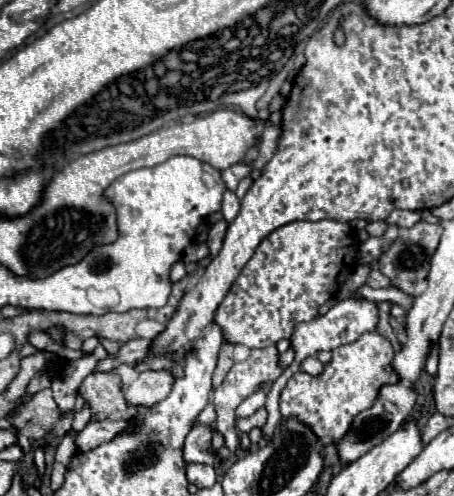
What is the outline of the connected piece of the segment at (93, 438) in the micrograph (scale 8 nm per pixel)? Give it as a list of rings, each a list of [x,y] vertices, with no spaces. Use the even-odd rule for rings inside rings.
[[[90,420],[90,424],[86,424],[86,428],[76,436],[78,452],[88,452],[88,450],[94,450],[96,446],[100,446],[104,442],[110,442],[126,426],[128,426],[128,420],[118,420],[118,422]]]

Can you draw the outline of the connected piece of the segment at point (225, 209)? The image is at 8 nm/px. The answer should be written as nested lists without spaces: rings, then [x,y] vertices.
[[[226,190],[224,192],[224,198],[222,198],[222,214],[224,214],[224,220],[226,222],[232,222],[240,212],[240,200],[236,198],[234,192]]]

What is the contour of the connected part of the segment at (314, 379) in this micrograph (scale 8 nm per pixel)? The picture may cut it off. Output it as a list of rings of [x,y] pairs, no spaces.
[[[378,332],[364,334],[360,340],[332,350],[332,360],[324,366],[320,376],[296,372],[288,380],[280,394],[282,420],[298,416],[316,432],[322,444],[340,442],[346,436],[346,430],[350,430],[354,414],[374,406],[378,390],[386,386],[386,382],[398,382],[398,374],[390,370],[390,358],[394,358],[394,348]]]

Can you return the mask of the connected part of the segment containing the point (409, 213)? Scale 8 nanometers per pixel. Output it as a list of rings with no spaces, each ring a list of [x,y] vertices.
[[[392,210],[388,216],[388,224],[396,224],[400,228],[410,228],[422,218],[420,210]]]

